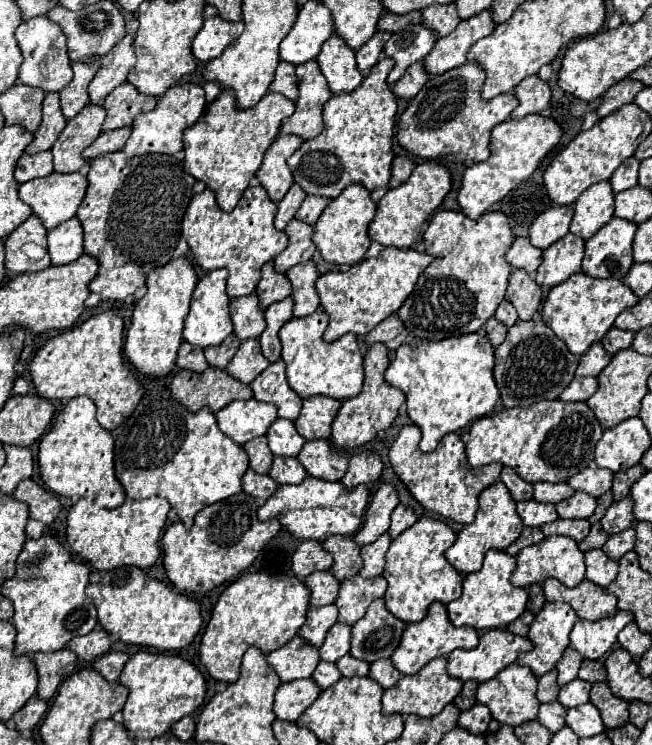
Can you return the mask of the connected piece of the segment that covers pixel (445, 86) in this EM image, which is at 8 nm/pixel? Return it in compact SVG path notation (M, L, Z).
M465 62L441 76L431 76L399 118L399 144L413 156L421 156L425 160L481 162L489 158L491 128L511 118L511 112L517 108L517 96L509 92L495 96L493 100L483 100L481 82L485 82L485 70L481 70L477 62Z

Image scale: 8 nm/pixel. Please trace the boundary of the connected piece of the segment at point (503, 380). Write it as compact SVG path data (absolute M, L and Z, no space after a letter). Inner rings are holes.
M517 320L501 346L495 348L495 368L493 376L501 392L501 400L507 408L529 406L541 400L555 400L575 378L577 356L569 352L565 342L553 334L553 330L541 320Z

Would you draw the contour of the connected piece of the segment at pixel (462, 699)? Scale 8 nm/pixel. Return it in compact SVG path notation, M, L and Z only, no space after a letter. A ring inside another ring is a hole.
M473 680L465 682L465 684L463 684L461 694L459 694L453 702L455 702L461 710L469 710L471 706L475 706L475 704L477 704L477 700L475 700L475 690L477 690L477 682L473 682Z

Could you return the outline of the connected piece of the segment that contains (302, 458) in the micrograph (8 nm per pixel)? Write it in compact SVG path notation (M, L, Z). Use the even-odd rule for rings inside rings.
M317 438L313 442L305 442L297 458L305 466L309 476L323 480L341 480L349 462L347 452L337 450L329 438Z

